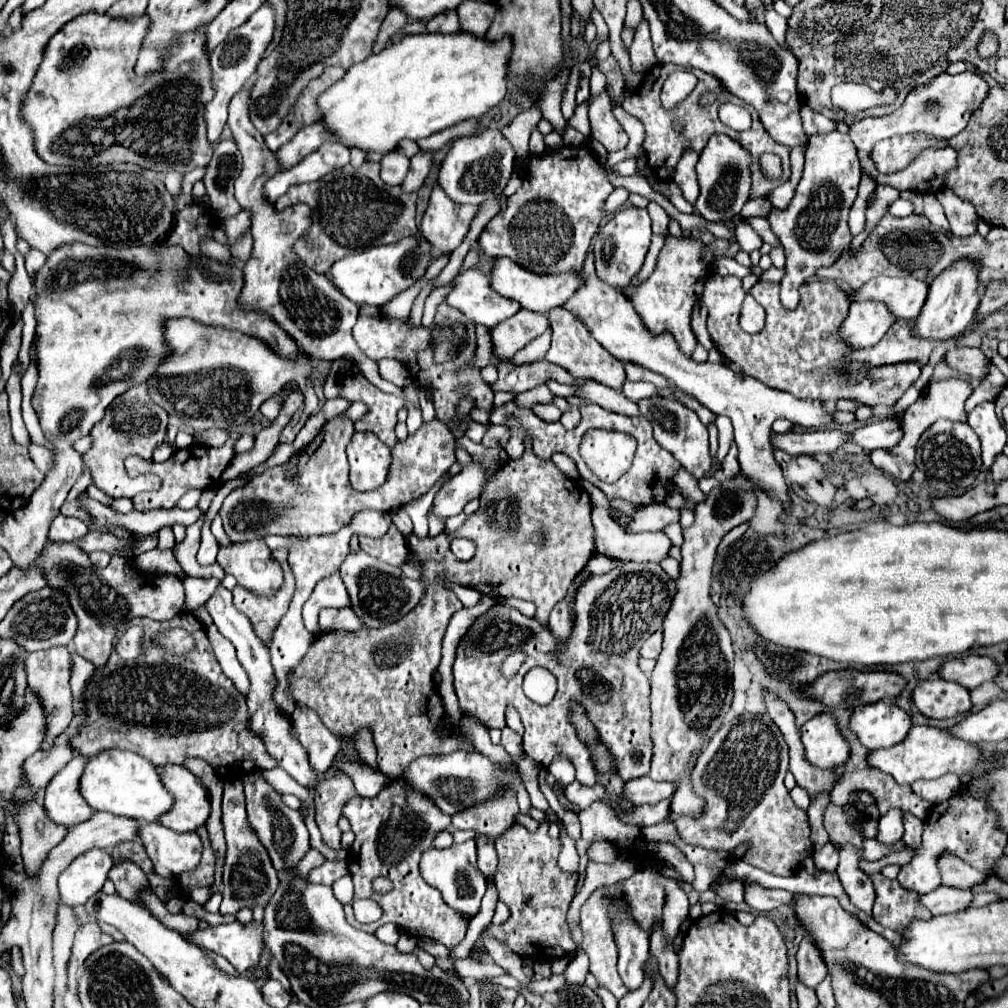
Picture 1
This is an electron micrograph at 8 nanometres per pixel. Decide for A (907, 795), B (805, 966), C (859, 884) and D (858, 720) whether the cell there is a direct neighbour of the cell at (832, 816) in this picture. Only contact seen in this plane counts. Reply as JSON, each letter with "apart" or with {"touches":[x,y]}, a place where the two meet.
{"A":{"touches":[836,804]},"B":"apart","C":{"touches":[850,844]},"D":"apart"}

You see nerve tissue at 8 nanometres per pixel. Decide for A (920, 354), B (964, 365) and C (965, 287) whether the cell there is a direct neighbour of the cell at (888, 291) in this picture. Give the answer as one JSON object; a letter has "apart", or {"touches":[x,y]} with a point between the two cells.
{"A":{"touches":[906,319]},"B":"apart","C":{"touches":[924,302]}}

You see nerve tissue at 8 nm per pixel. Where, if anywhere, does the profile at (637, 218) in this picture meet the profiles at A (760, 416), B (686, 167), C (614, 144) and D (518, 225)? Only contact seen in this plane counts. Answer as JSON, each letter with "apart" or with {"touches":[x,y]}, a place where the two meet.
{"A":{"touches":[601,279]},"B":"apart","C":"apart","D":{"touches":[598,227]}}

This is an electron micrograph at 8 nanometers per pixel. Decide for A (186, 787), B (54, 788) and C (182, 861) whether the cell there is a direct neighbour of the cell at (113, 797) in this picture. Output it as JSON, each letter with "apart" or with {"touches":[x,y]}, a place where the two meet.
{"A":{"touches":[169,792]},"B":{"touches":[81,791]},"C":{"touches":[149,822]}}

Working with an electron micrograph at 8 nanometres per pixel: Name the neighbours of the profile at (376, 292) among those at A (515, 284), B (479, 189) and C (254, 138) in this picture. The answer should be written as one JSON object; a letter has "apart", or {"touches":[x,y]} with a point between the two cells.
{"A":"apart","B":"apart","C":{"touches":[341,291]}}

